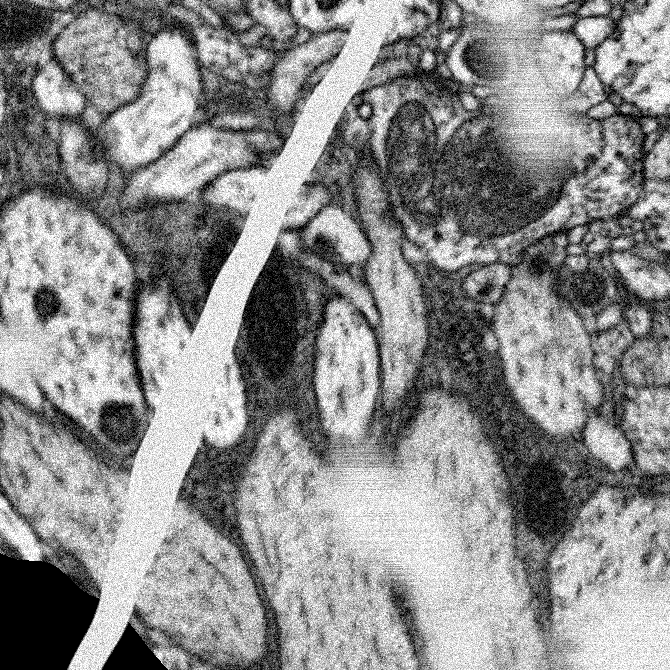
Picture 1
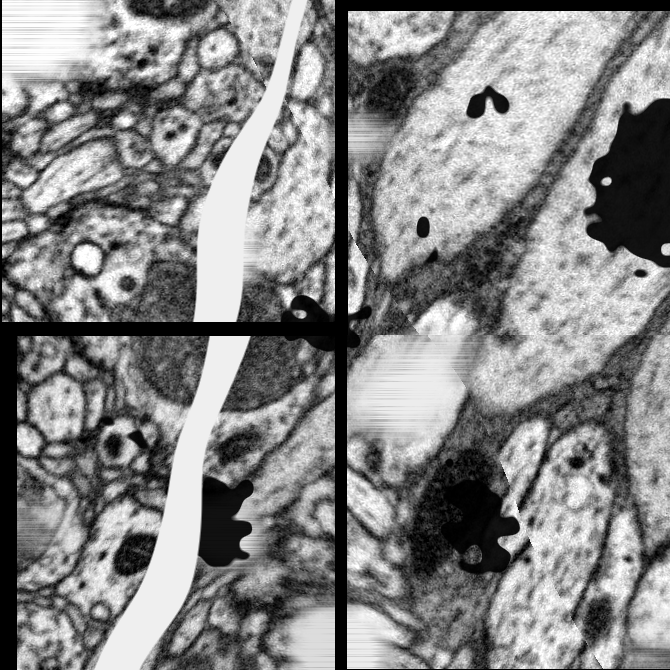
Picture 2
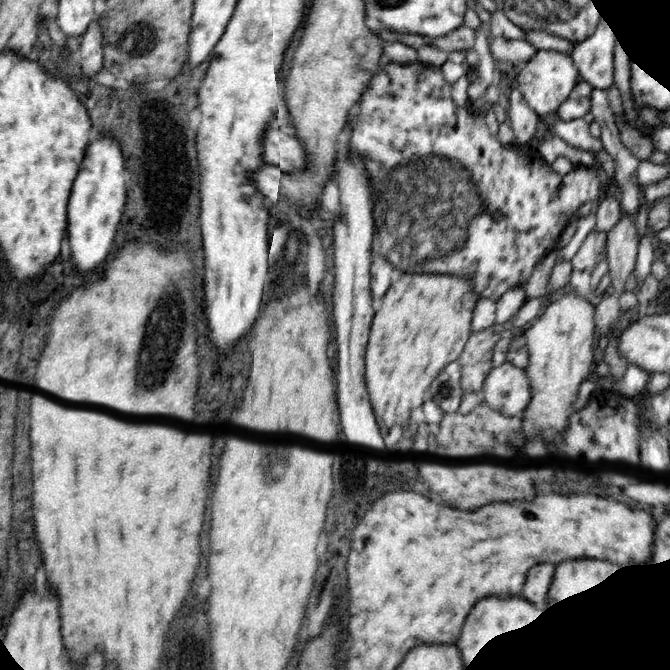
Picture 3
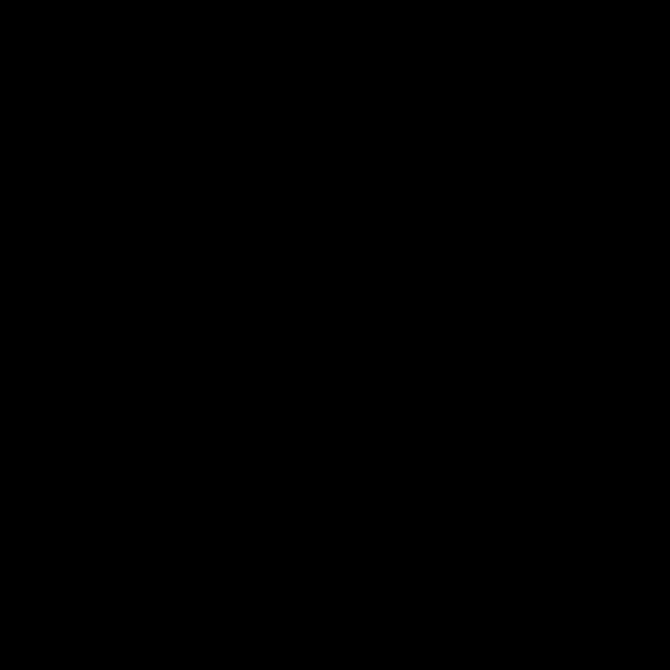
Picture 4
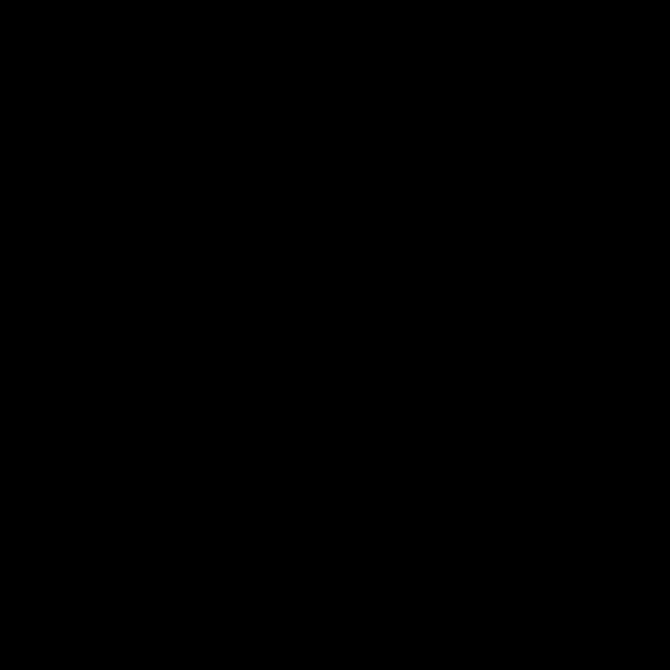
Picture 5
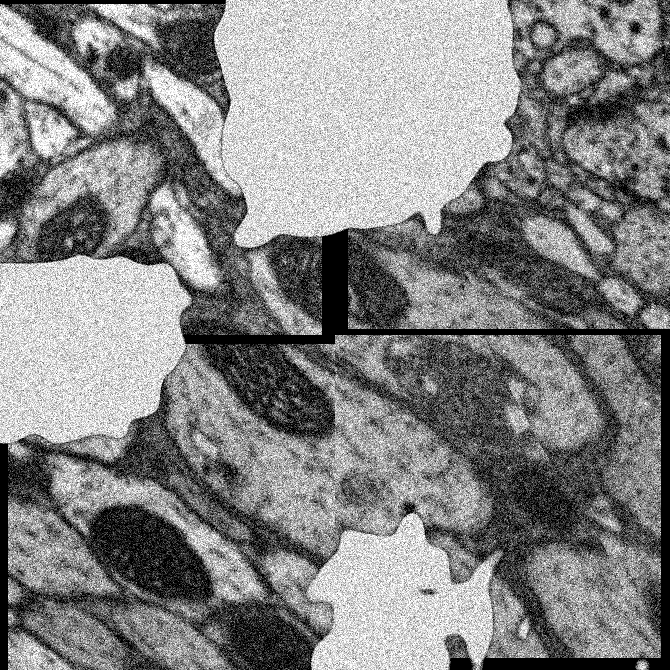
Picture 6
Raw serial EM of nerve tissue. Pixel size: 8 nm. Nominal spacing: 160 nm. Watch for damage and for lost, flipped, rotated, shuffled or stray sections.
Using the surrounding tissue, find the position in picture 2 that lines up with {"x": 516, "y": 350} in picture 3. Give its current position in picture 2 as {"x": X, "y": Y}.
{"x": 143, "y": 165}

